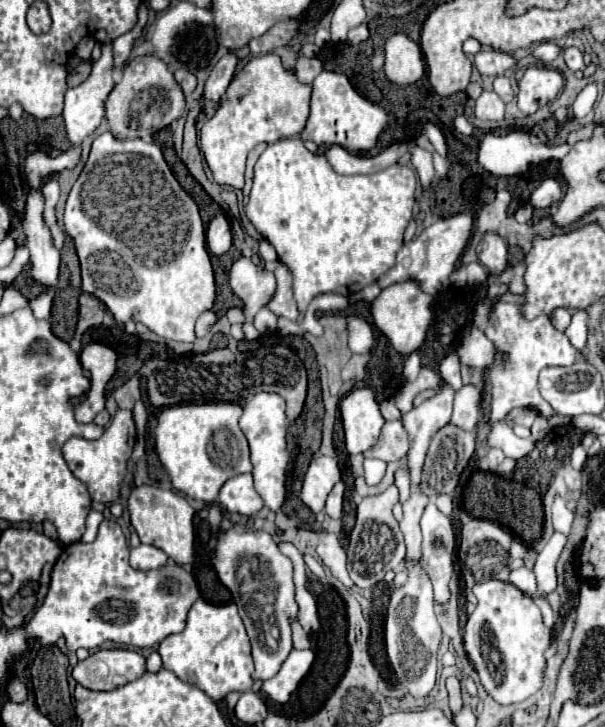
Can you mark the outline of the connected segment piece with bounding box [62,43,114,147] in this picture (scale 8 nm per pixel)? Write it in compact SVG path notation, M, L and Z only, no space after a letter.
M102 43L102 57L92 65L92 73L90 77L78 85L66 91L66 99L64 99L64 127L66 127L66 137L70 145L80 145L88 135L92 135L96 131L96 127L100 125L104 113L106 113L106 99L110 95L114 87L114 79L112 79L112 45L110 43Z

